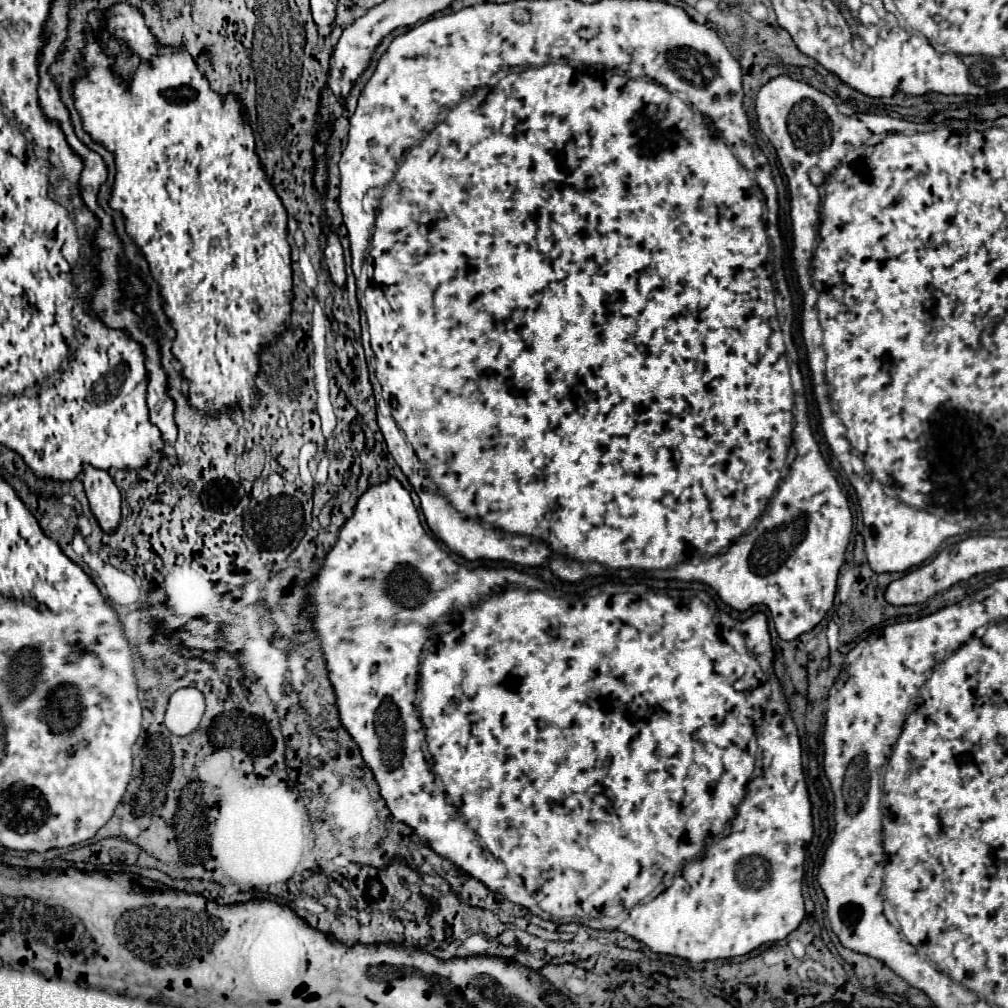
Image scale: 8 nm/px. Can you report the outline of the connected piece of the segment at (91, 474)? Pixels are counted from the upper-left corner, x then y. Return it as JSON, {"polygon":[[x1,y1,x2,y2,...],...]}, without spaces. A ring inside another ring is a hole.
{"polygon":[[85,466,83,484,91,512,97,518,101,530,107,534,115,532,115,528,121,522,121,494,113,478,105,470,95,470,93,466]]}

